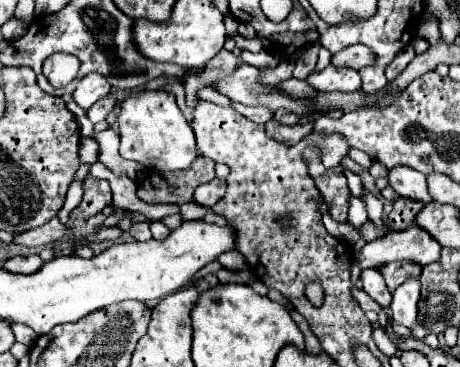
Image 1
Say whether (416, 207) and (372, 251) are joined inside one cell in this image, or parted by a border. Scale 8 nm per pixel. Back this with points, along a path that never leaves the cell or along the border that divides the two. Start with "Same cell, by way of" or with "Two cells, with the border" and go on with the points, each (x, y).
Two cells, with the border (386, 232), (391, 233), (394, 231), (403, 231), (407, 228), (410, 228), (415, 223)

